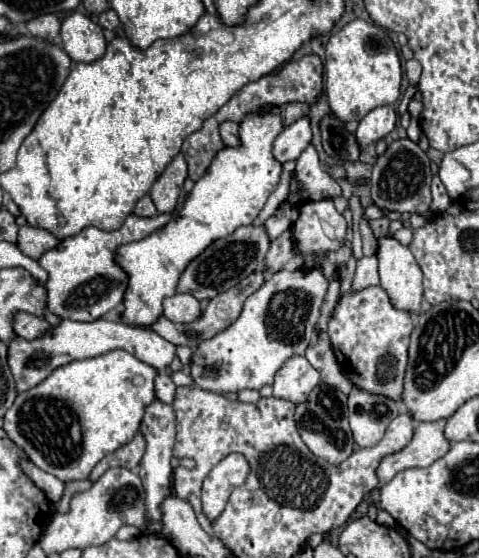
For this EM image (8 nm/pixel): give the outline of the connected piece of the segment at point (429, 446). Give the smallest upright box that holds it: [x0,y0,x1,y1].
[377,419,451,483]

